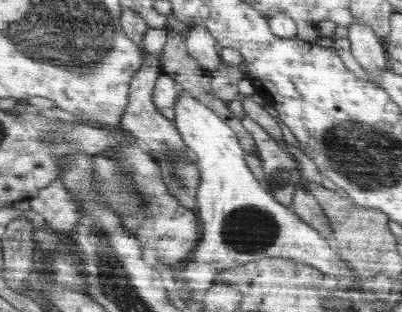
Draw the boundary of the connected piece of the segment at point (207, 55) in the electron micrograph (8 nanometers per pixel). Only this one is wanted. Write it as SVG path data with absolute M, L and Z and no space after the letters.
M190 25L189 47L191 55L197 60L201 68L208 71L218 69L222 59L218 50L214 48L217 40L209 33L204 25Z

